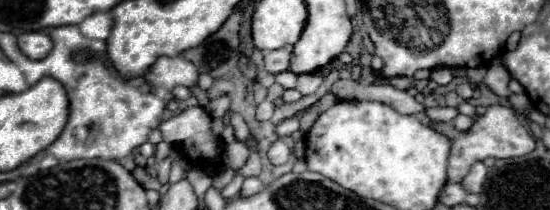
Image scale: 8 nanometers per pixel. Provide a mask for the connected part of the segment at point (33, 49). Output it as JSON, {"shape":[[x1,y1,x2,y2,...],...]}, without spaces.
{"shape":[[25,32,17,38,17,44,19,44,19,50,23,54,27,54,27,58,45,58,53,46,51,38,45,34,45,32]]}

